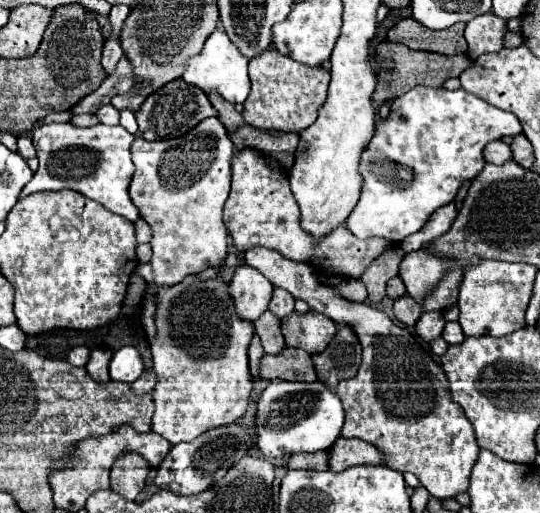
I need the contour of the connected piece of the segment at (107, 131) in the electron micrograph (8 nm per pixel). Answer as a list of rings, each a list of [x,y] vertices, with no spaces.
[[[51,123],[33,129],[33,145],[37,149],[39,169],[33,179],[23,187],[23,197],[35,191],[61,191],[73,189],[85,197],[101,203],[105,209],[123,215],[129,221],[139,219],[139,211],[129,199],[129,181],[133,177],[131,159],[131,135],[125,127],[115,125],[93,125],[93,127],[73,127],[69,123]]]

